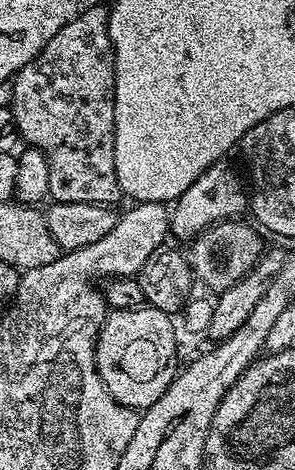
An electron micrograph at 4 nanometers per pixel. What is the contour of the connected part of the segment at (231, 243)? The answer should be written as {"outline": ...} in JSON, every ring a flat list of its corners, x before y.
{"outline":[[245,220,215,222,189,242,191,250,186,251,186,256,191,270,196,279,202,285,204,282,212,292,227,290,237,284,237,280,241,280,250,272,265,253,264,235,250,221,243,221]]}

